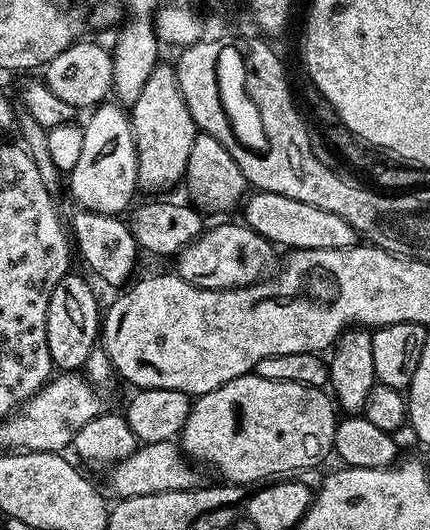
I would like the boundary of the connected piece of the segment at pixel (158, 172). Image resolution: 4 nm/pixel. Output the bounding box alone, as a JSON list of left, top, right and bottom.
[130,64,198,186]

